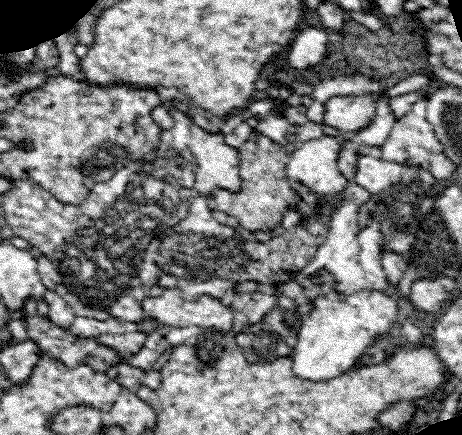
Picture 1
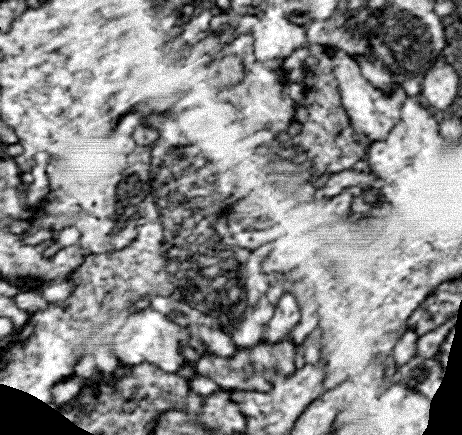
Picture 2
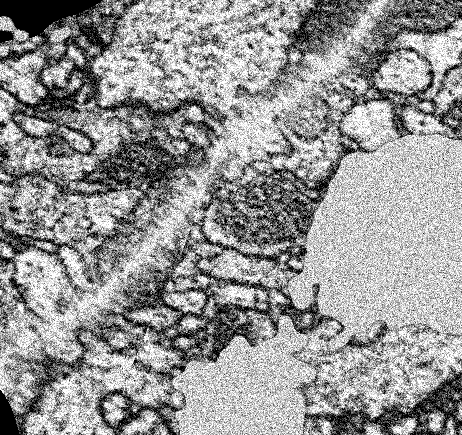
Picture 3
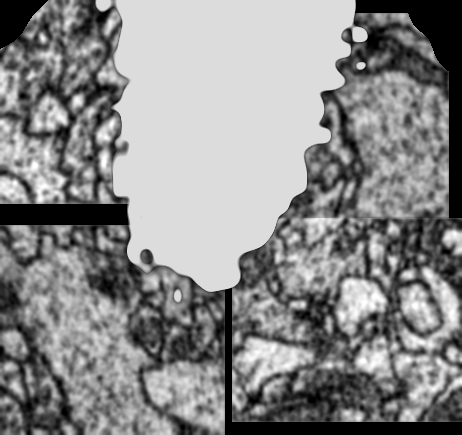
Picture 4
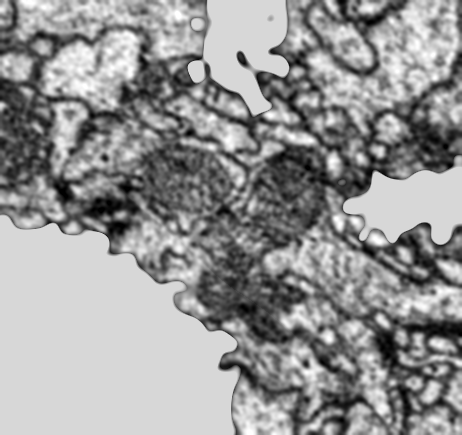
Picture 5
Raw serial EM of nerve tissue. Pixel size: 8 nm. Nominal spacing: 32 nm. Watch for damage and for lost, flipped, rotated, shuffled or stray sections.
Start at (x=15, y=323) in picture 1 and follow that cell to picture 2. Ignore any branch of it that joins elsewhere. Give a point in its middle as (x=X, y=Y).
(x=201, y=386)

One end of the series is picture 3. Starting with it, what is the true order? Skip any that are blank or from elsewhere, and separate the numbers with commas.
3, 5, 2, 4, 1

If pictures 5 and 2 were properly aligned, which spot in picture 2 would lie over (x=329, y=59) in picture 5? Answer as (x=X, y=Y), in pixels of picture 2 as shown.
(x=313, y=395)

